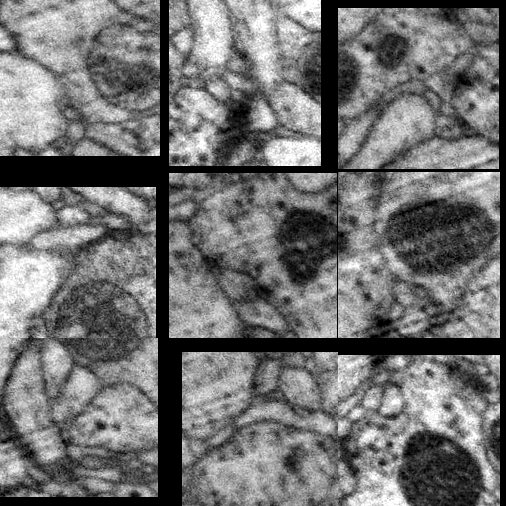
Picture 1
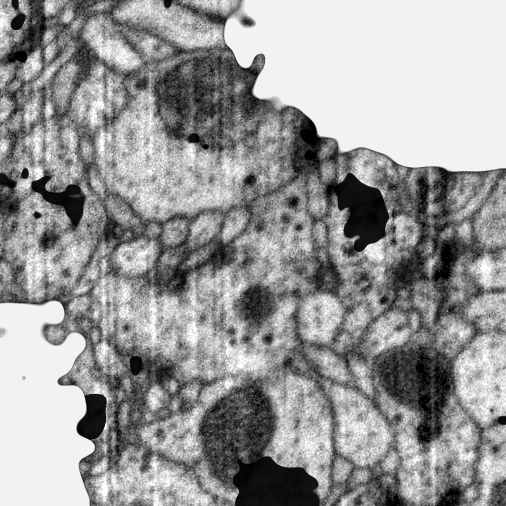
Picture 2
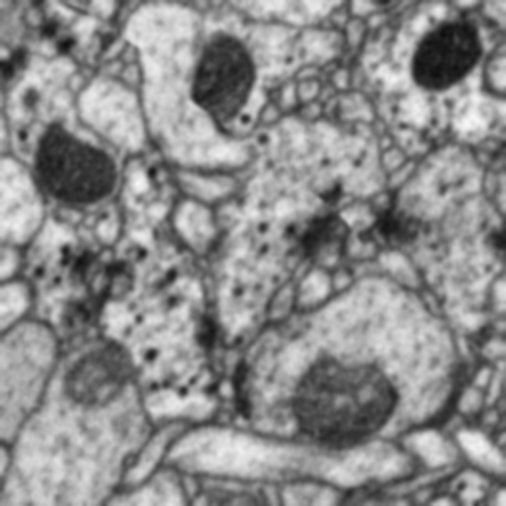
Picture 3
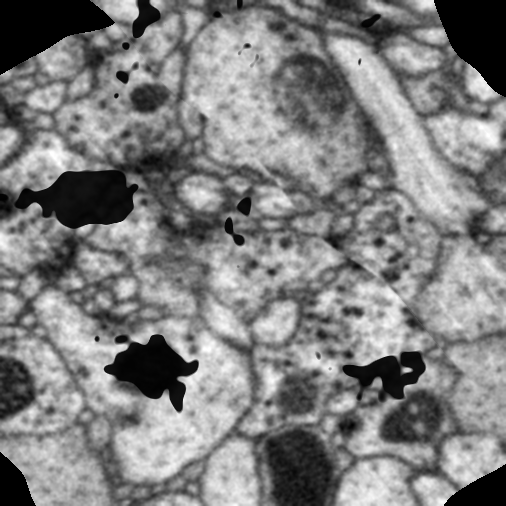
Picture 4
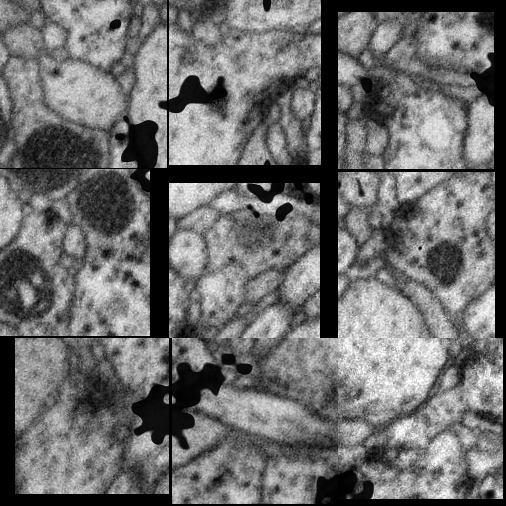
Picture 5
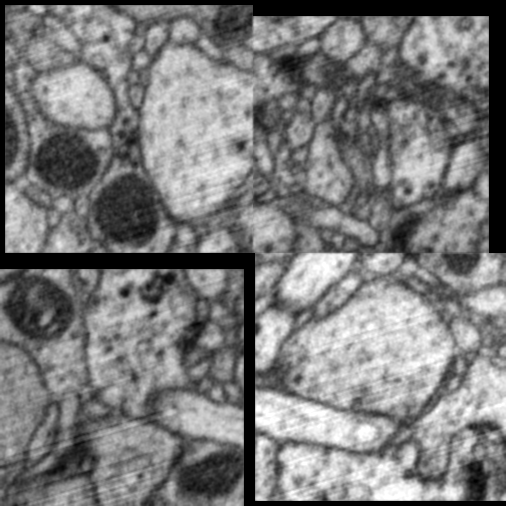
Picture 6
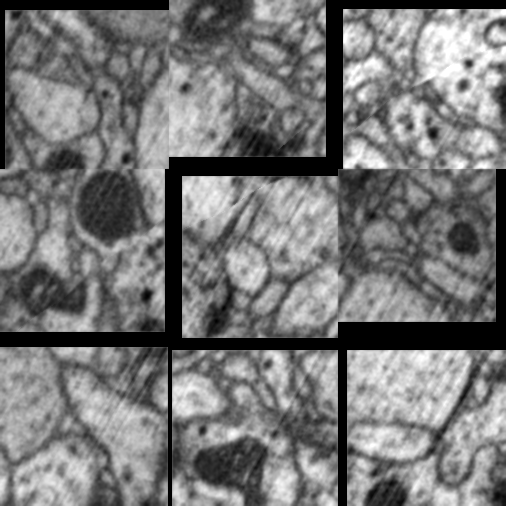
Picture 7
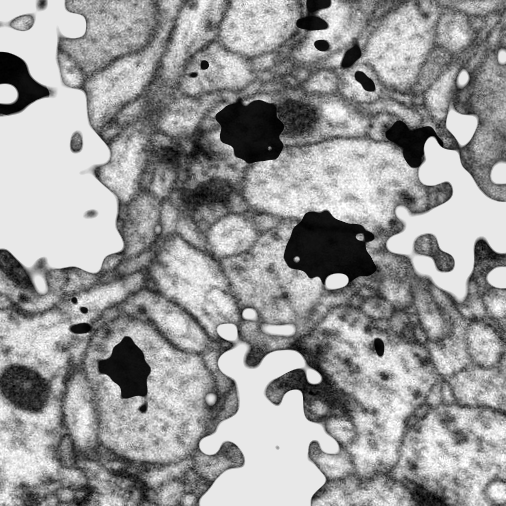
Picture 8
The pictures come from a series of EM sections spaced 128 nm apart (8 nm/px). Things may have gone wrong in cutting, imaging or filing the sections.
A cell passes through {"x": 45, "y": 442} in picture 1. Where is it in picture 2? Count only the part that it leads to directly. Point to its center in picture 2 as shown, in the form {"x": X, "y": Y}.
{"x": 186, "y": 29}

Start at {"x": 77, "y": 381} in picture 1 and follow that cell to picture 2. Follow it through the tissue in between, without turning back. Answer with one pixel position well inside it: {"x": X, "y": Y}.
{"x": 98, "y": 31}

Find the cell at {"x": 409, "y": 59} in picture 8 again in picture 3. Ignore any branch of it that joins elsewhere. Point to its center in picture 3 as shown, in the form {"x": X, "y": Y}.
{"x": 114, "y": 111}

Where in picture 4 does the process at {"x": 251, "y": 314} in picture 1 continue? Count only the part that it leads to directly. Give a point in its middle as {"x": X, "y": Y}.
{"x": 273, "y": 199}

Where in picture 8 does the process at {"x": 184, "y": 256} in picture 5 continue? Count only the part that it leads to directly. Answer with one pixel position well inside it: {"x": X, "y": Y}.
{"x": 234, "y": 235}

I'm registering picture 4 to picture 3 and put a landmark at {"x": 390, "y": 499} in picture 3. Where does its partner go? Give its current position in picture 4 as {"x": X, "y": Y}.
{"x": 362, "y": 0}

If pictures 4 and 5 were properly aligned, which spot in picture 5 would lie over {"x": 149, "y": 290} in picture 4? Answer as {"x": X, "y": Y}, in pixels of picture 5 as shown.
{"x": 281, "y": 139}

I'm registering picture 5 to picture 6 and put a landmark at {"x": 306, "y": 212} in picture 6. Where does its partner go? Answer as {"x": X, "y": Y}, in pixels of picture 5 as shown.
{"x": 306, "y": 211}

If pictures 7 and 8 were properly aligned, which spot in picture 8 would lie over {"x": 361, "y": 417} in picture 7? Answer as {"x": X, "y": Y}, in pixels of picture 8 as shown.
{"x": 102, "y": 351}

